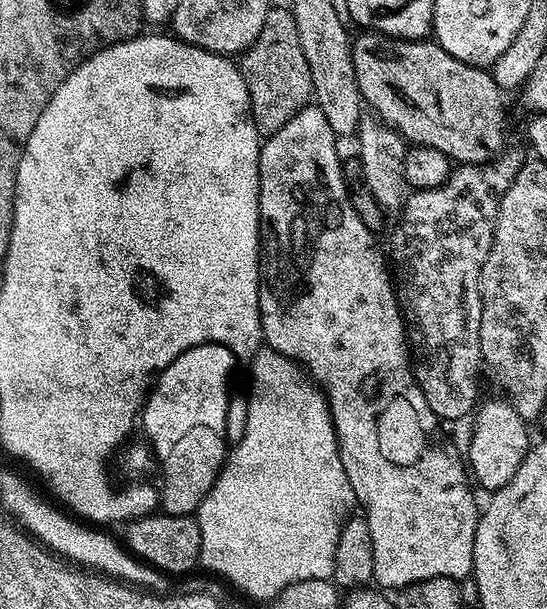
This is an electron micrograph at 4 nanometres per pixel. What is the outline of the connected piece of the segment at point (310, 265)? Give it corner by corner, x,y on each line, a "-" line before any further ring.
305,106
302,110
298,110
298,114
294,114
294,118
290,118
290,122
286,122
282,126
282,130
278,130
278,134
267,137
260,146
260,218
263,224
262,232
262,279
260,282
260,331
262,340
271,351
281,352
283,356
290,360
296,361
317,385
326,393
328,397
328,409
332,412
332,425
336,431
336,441
340,447
340,457
342,458
342,466
346,470
346,478
352,487
352,494
357,505
361,504
364,507
362,516
368,521
370,526
370,535
373,539
373,554
374,554
374,570
372,579
381,589
399,590
406,587
407,584
413,584
419,580
426,578
434,578
435,576
445,576
451,580
463,581
465,578
472,575
472,555
474,554
474,534
476,533
476,522
478,519
478,504
476,508
476,500
472,497
472,492
467,488
470,484
470,476
466,471
465,461
462,459
462,452
455,448
446,437
440,433
442,428
441,421
436,419
436,416
430,410
430,406
426,406
426,398
422,394
422,390
416,384
416,373
412,370
410,363
410,349
406,339
406,329
404,326
404,317
400,315
400,306
396,303
396,294
394,291
394,280
390,275
389,265
386,263
386,256
380,253
380,248
376,245
377,237
370,231
362,222
362,218
358,218
358,214
354,210
352,200
348,197
348,185
344,179
344,166
342,156
336,153
336,143
338,143
337,134
330,128
330,124
326,120
322,110
317,106

